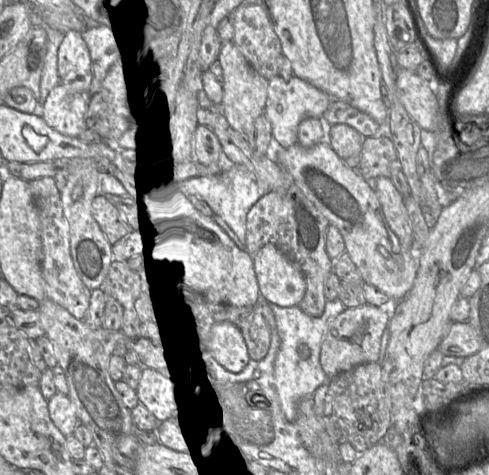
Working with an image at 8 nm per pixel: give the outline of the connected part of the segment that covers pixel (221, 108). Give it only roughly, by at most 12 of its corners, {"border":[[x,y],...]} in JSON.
{"border":[[232,42],[217,62],[223,98],[216,109],[247,136],[264,113],[268,80]]}

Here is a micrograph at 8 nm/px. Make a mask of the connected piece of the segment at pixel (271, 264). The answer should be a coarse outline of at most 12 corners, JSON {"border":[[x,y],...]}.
{"border":[[273,244],[253,256],[259,293],[280,307],[305,295],[301,269]]}

